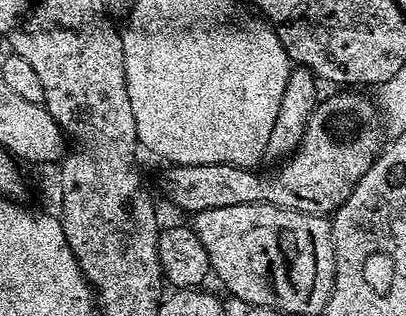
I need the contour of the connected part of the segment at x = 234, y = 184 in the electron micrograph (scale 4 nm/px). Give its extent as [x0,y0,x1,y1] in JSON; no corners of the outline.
[165,90,383,217]

